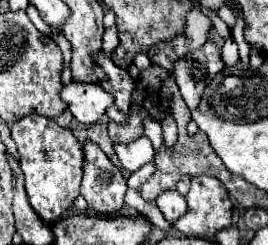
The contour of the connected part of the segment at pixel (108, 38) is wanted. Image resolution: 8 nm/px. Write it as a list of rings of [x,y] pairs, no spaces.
[[[112,26],[104,32],[104,44],[102,44],[102,50],[104,52],[112,52],[114,48],[118,46],[118,28]]]

